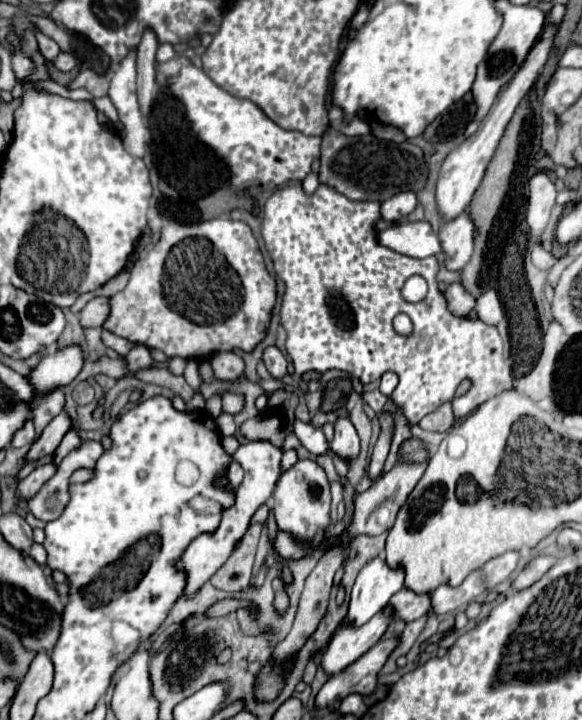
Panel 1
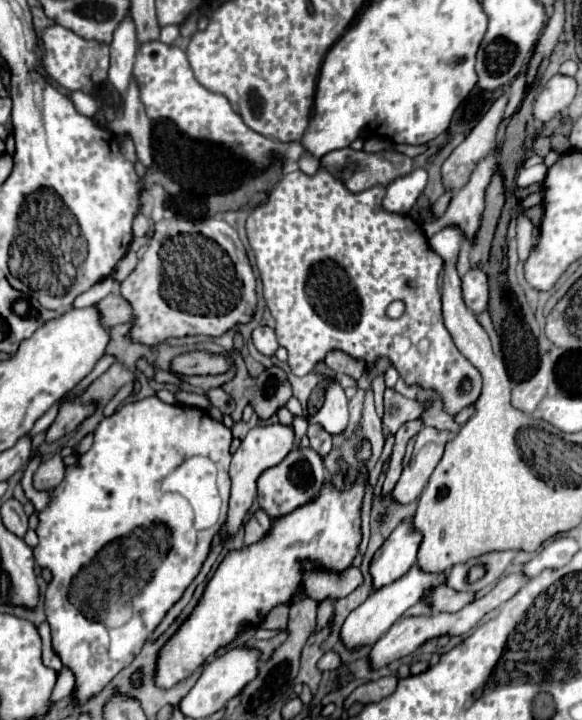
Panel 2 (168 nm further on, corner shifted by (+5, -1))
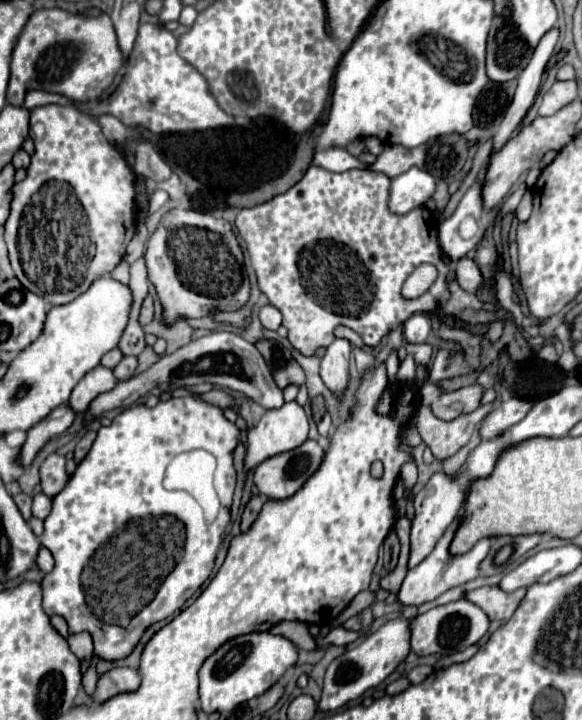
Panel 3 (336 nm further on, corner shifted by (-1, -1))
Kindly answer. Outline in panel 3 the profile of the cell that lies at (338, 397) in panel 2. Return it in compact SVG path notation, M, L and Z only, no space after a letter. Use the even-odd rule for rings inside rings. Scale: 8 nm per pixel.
M334 339L334 343L326 349L326 355L322 357L322 367L320 367L322 381L336 397L342 397L348 387L350 351L352 347L346 339Z

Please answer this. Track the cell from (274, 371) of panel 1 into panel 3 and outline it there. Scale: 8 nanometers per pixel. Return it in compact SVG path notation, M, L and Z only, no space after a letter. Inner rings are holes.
M266 305L266 307L260 309L260 323L262 323L262 327L266 327L270 331L278 331L278 327L282 323L282 315L276 307Z

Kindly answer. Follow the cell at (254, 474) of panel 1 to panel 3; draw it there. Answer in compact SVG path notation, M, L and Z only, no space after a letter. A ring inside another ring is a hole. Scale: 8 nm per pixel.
M292 401L284 403L280 409L270 409L256 427L248 431L248 441L246 441L246 459L244 459L244 471L252 471L260 461L266 461L268 457L274 457L276 453L284 453L288 449L300 447L308 437L308 419L304 415L304 409Z

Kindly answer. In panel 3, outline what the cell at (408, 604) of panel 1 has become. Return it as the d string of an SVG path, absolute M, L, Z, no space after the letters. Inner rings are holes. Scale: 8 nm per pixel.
M486 585L480 589L468 591L464 595L464 599L472 601L480 609L484 609L488 613L490 621L504 621L514 613L514 609L518 607L516 601L520 603L524 595L526 595L526 589L518 589L514 593L504 593L498 585Z

